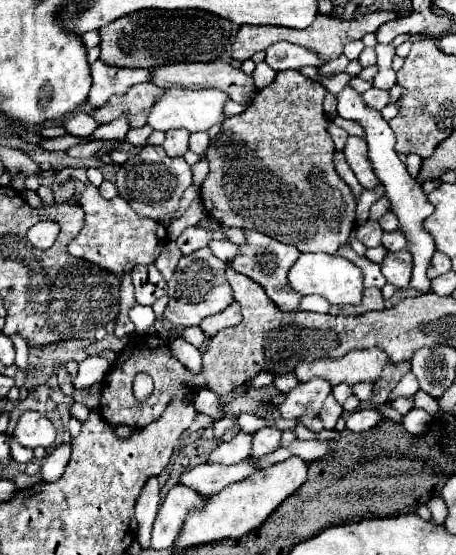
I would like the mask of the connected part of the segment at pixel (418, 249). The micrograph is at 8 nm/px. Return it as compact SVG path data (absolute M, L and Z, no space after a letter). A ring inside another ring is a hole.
M346 85L340 93L338 93L338 115L344 117L344 119L352 119L352 121L360 121L360 125L364 127L366 131L366 143L368 143L368 155L370 155L370 163L372 163L372 169L376 173L376 177L382 181L384 189L386 189L386 197L390 199L390 205L392 205L392 211L396 213L396 217L400 219L400 227L404 229L408 241L410 241L410 247L408 251L412 253L414 257L414 271L412 271L412 281L410 281L410 287L414 287L416 291L430 291L430 279L426 277L426 269L428 269L428 261L432 259L432 255L436 253L436 247L432 245L432 237L428 237L428 233L424 233L424 229L420 229L424 217L428 217L432 213L432 205L428 205L426 201L426 195L422 191L422 187L410 177L410 173L406 171L404 163L398 159L396 151L394 151L394 133L390 129L390 125L386 121L390 121L396 111L398 111L398 105L392 103L392 105L386 105L382 109L382 115L368 109L360 97L360 93L352 91L350 85Z

